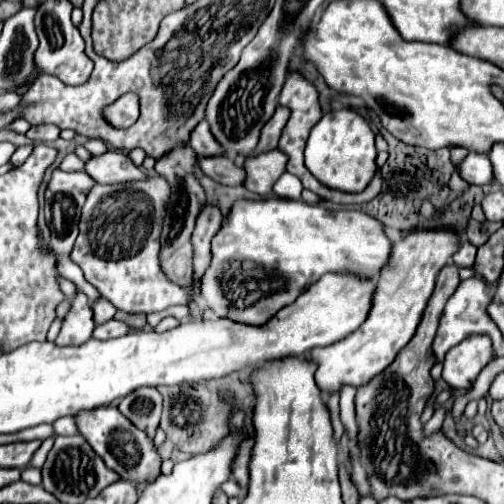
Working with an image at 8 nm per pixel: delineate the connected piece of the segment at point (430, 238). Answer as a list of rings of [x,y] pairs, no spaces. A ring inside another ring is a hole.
[[[413,231],[395,243],[387,267],[381,271],[373,291],[373,305],[365,323],[345,339],[329,347],[311,349],[305,359],[311,359],[317,365],[317,385],[327,401],[329,395],[339,393],[343,385],[361,387],[369,383],[375,375],[385,371],[397,353],[409,343],[415,335],[423,309],[433,293],[439,271],[449,263],[451,255],[457,251],[459,237],[453,231]]]

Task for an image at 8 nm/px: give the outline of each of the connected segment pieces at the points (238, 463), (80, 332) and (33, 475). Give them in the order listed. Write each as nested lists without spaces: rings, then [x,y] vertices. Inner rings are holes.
[[[241,451],[241,455],[233,463],[233,479],[237,479],[241,487],[249,485],[249,469],[247,469],[249,461],[251,461],[251,451],[249,451],[249,455],[247,455],[247,451]]]
[[[77,293],[71,303],[73,307],[63,321],[59,337],[55,339],[57,345],[83,345],[85,341],[91,339],[91,333],[95,329],[89,299],[83,293]]]
[[[27,465],[23,471],[21,471],[21,479],[31,483],[31,485],[39,485],[41,483],[41,471],[37,467],[31,467]]]

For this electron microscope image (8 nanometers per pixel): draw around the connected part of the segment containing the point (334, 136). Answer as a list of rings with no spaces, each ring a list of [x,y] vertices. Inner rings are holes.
[[[353,109],[325,113],[321,121],[311,129],[305,147],[305,165],[317,177],[317,181],[329,189],[345,193],[359,193],[371,183],[377,173],[375,157],[375,133],[367,125],[367,121]]]

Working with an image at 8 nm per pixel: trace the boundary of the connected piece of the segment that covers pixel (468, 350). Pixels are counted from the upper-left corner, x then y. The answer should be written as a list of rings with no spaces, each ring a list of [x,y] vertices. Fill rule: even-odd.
[[[475,335],[447,351],[443,361],[443,381],[451,389],[471,389],[481,369],[491,361],[491,339]]]

